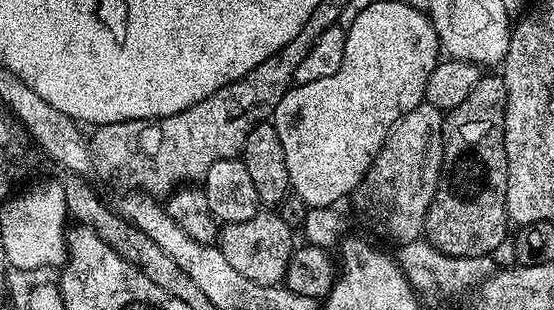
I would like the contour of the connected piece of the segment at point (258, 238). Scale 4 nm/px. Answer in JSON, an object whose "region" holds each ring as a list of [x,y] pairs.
{"region":[[[260,210],[256,216],[249,218],[249,222],[223,224],[217,246],[237,274],[249,278],[249,282],[273,288],[287,279],[291,255],[297,247],[295,236],[296,233],[285,224],[278,211]]]}

